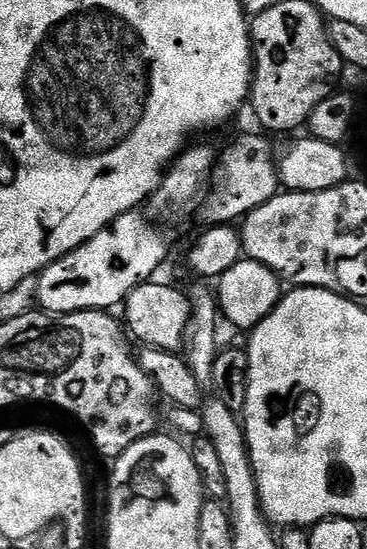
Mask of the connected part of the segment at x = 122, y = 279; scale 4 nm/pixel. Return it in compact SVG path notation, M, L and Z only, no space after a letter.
M144 212L119 215L106 229L99 231L99 235L41 270L36 304L54 315L88 309L116 310L116 305L118 308L132 289L152 278L149 276L164 263L169 253L168 243L156 228L160 229Z

